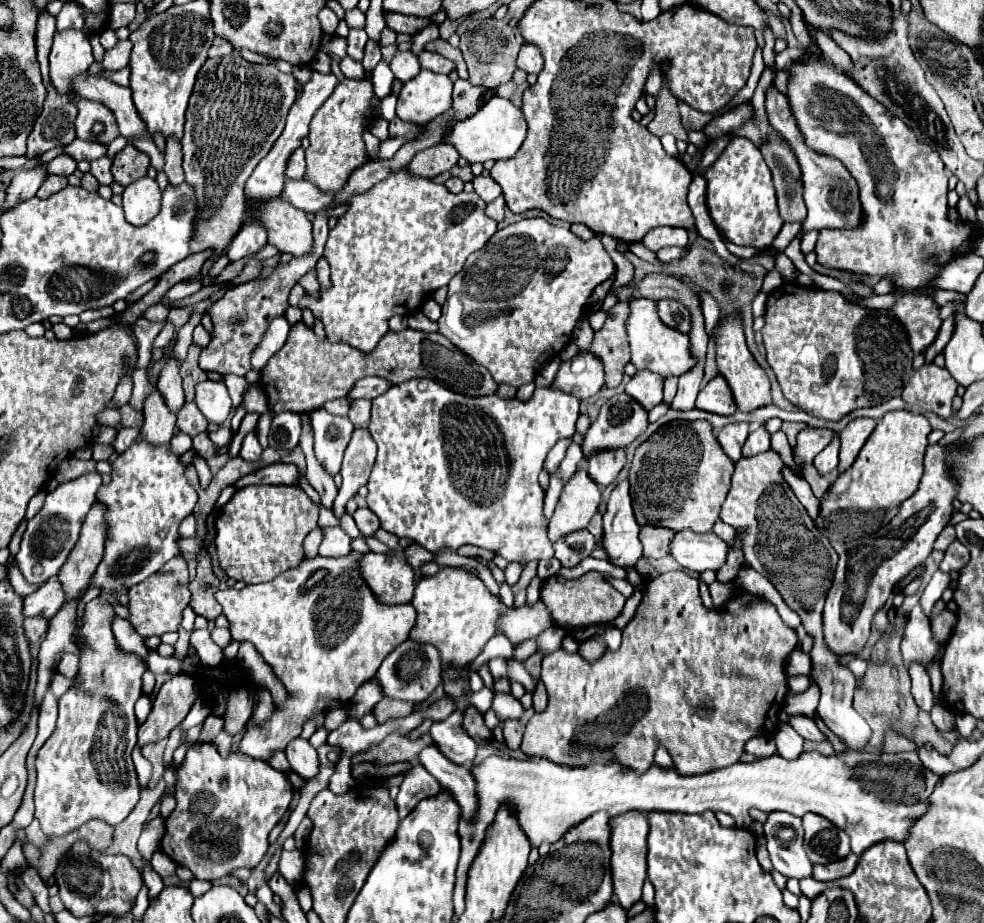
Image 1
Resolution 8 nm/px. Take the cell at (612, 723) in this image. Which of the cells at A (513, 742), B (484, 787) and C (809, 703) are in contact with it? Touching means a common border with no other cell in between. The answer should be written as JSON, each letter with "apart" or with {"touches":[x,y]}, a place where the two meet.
{"A":{"touches":[522,738]},"B":{"touches":[591,764]},"C":{"touches":[784,700]}}

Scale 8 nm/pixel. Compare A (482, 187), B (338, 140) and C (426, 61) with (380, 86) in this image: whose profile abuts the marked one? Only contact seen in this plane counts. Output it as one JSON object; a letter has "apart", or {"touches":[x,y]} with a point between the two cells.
{"A":"apart","B":{"touches":[372,87]},"C":"apart"}

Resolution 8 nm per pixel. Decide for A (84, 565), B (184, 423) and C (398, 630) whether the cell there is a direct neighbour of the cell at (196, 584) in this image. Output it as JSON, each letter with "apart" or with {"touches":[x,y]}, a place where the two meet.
{"A":"apart","B":"apart","C":{"touches":[218,602]}}

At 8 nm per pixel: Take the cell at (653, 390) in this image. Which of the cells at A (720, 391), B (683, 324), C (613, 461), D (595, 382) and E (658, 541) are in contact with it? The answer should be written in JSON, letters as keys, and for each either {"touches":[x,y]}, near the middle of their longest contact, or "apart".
{"A":"apart","B":"apart","C":"apart","D":"apart","E":"apart"}

